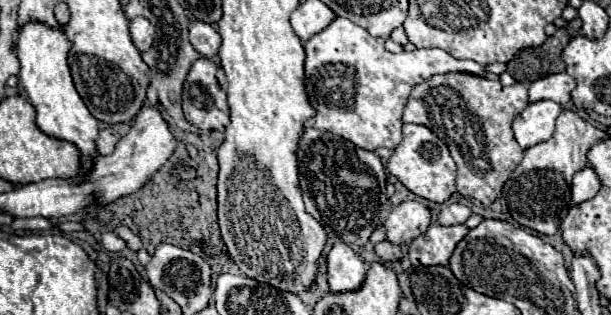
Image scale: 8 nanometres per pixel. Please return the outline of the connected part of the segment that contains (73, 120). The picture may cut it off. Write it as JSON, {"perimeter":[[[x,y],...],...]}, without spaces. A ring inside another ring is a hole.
{"perimeter":[[[29,22],[21,28],[17,40],[17,58],[21,64],[19,70],[19,84],[23,86],[29,102],[37,110],[37,126],[43,134],[65,140],[77,146],[79,150],[79,172],[77,176],[87,176],[93,170],[93,162],[97,156],[97,136],[99,136],[99,122],[89,114],[87,106],[81,102],[77,94],[69,66],[67,66],[67,52],[71,42],[65,38],[61,30],[49,30],[49,26],[37,26],[37,22]]]}

